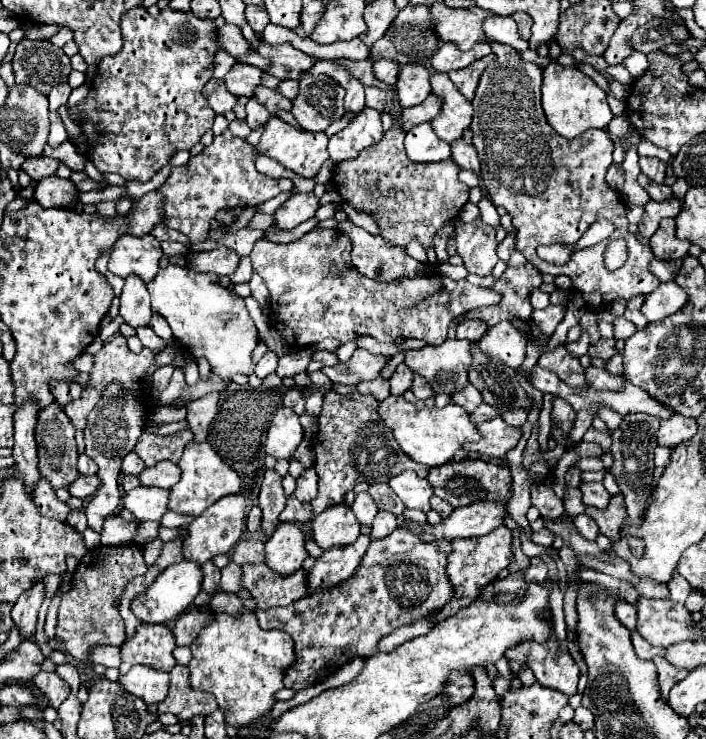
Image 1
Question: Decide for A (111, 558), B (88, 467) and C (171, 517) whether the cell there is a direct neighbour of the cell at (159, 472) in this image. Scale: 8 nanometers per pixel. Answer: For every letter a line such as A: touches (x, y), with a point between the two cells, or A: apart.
A: apart
B: apart
C: apart

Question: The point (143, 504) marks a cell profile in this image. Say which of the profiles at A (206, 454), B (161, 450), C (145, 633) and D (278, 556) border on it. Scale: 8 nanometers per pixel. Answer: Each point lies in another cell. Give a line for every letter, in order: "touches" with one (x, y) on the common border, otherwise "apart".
A: touches (167, 500)
B: apart
C: apart
D: apart

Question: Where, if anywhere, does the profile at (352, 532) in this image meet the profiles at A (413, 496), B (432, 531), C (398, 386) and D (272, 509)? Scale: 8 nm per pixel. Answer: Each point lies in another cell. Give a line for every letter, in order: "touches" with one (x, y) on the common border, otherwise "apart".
A: apart
B: apart
C: apart
D: apart

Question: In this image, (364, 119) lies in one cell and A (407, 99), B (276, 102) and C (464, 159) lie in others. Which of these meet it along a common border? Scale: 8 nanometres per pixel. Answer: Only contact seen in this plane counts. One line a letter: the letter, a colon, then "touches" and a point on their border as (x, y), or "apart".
A: apart
B: apart
C: apart

